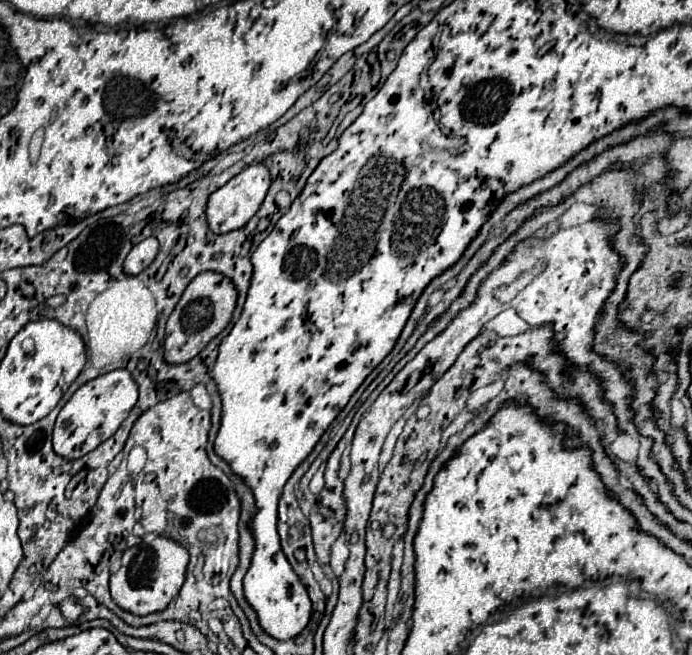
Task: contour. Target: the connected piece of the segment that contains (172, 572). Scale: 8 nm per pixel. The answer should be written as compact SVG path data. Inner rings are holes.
M157 536L151 542L131 546L121 556L121 568L115 574L111 574L111 598L119 604L119 608L137 616L147 616L151 612L165 610L169 602L179 594L185 582L187 562L189 552L181 544L165 536Z

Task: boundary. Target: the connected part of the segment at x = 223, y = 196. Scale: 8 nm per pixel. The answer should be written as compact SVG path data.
M253 162L249 166L245 166L237 176L233 176L227 184L223 184L221 188L217 188L215 192L211 192L209 200L207 200L207 222L209 228L215 234L225 234L231 230L237 230L241 226L247 224L247 220L259 210L267 190L269 190L271 178L269 178L269 170L263 162Z

